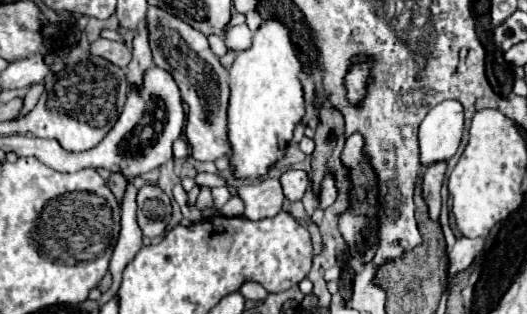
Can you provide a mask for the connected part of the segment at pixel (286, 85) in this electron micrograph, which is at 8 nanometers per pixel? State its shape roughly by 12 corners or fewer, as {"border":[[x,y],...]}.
{"border":[[289,26],[229,68],[235,176],[261,176],[305,116]]}

